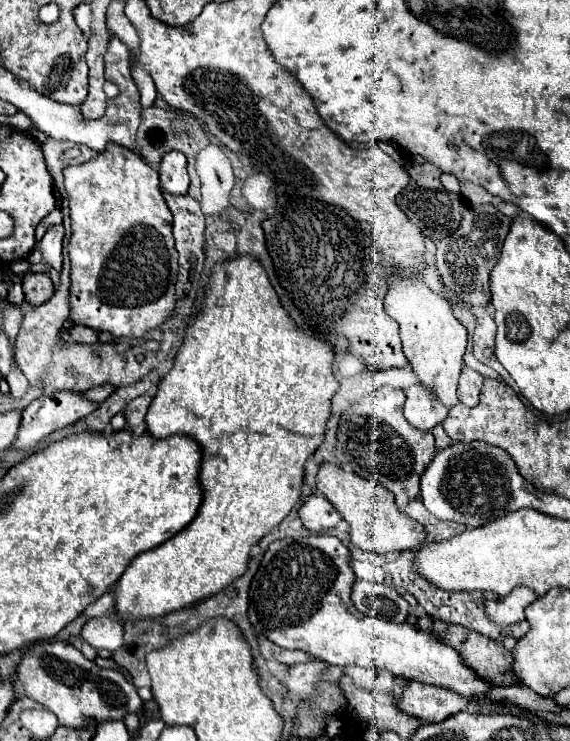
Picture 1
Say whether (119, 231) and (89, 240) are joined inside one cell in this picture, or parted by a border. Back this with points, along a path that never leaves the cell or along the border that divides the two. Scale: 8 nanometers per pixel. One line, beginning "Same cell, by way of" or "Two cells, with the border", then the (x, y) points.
Same cell, by way of (105, 236)

